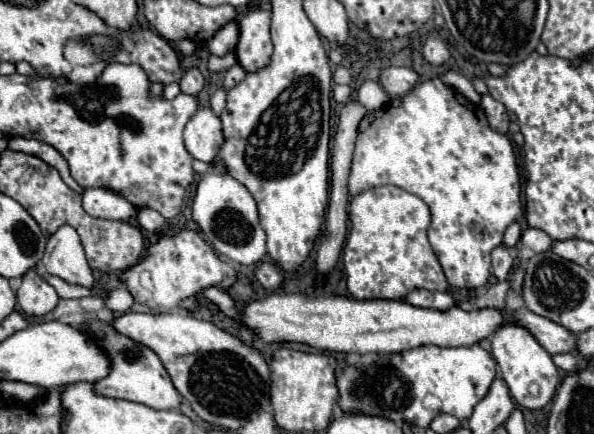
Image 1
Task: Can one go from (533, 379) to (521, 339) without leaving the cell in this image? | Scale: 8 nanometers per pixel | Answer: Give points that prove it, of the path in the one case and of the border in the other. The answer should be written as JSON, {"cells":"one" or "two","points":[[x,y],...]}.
{"cells":"one","points":[[525,359]]}

